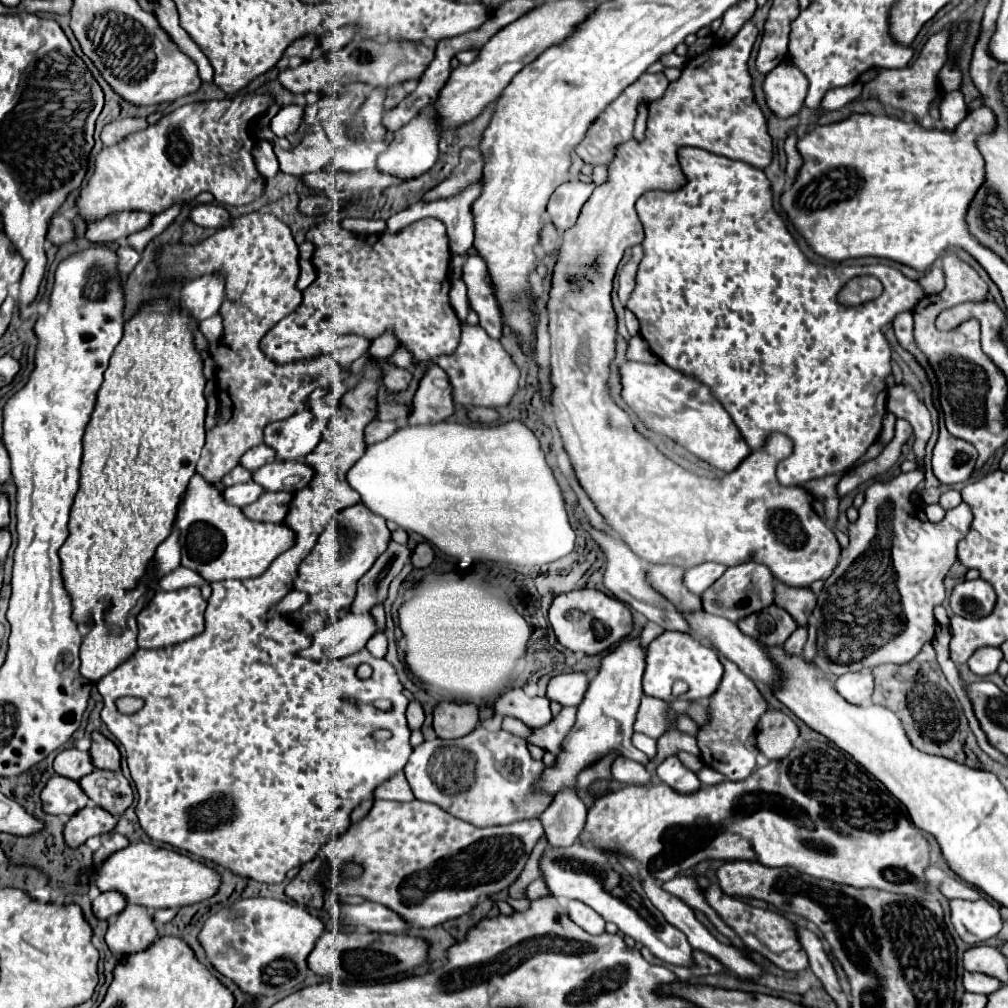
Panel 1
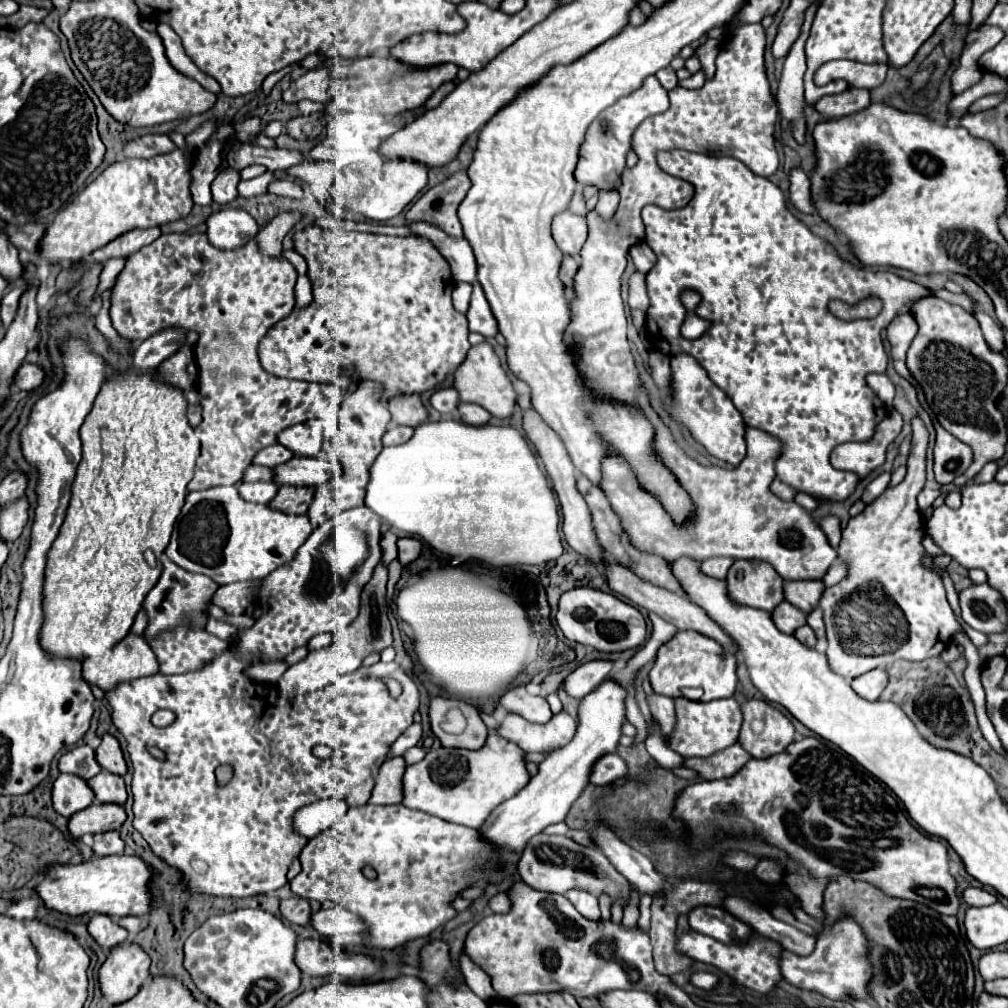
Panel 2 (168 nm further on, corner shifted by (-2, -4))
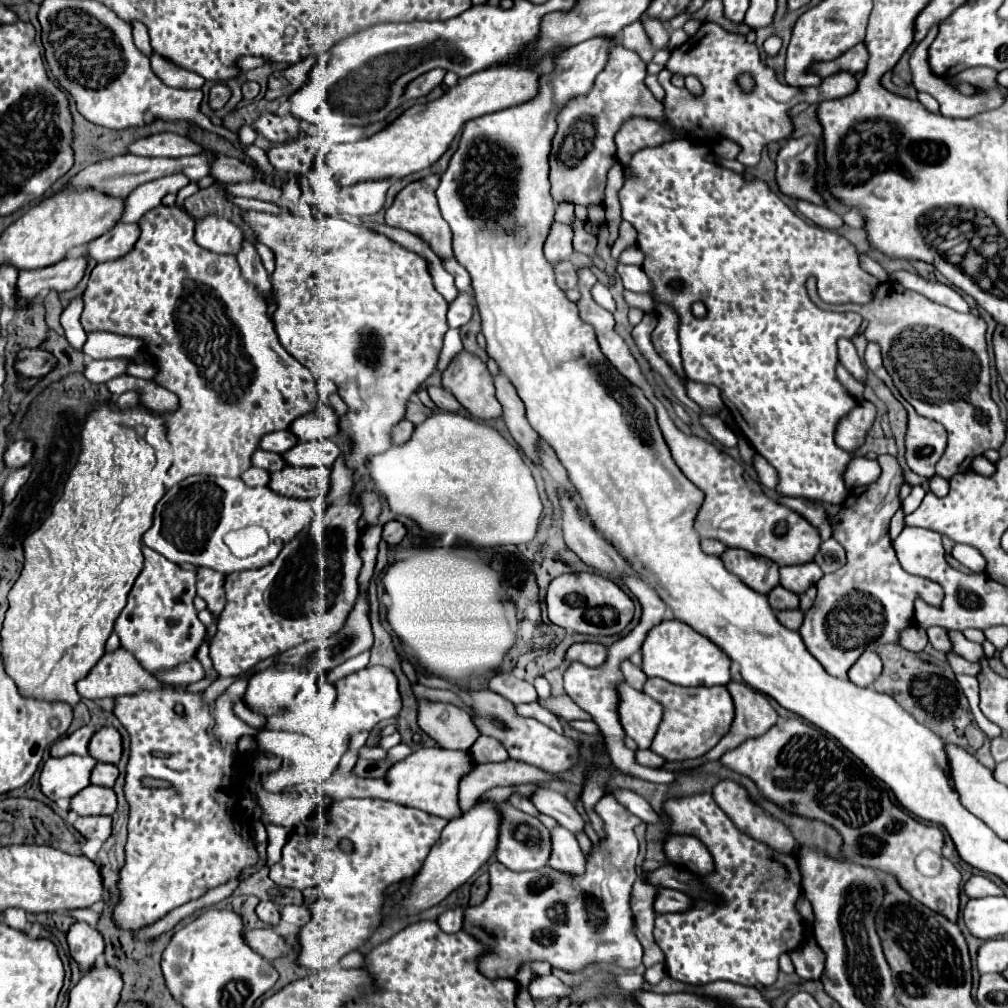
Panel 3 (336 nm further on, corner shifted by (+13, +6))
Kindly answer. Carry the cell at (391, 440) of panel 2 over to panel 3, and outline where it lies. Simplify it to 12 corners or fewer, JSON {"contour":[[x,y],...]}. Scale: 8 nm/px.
{"contour":[[404,419],[394,427],[394,441],[402,445],[412,437],[414,425]]}

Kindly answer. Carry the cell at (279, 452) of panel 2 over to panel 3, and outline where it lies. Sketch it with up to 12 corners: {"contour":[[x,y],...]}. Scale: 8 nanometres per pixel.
{"contour":[[276,431],[264,435],[260,449],[284,453],[298,439],[292,431]]}

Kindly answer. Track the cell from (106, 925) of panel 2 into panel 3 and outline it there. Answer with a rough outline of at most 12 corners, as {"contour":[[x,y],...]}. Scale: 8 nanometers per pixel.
{"contour":[[86,923],[66,935],[80,973],[104,953],[104,939]]}

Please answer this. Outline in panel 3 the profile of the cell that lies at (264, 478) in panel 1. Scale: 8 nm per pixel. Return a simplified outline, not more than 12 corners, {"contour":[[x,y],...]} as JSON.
{"contour":[[332,439],[300,441],[284,453],[292,467],[332,467],[340,447]]}

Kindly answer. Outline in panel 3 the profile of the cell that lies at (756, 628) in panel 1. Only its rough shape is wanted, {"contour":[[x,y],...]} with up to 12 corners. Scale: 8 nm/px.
{"contour":[[784,587],[768,593],[774,611],[798,609],[800,597]]}

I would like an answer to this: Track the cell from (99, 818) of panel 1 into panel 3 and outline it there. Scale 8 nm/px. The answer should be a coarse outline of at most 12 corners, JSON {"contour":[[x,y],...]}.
{"contour":[[88,785],[70,801],[78,815],[112,815],[116,793]]}

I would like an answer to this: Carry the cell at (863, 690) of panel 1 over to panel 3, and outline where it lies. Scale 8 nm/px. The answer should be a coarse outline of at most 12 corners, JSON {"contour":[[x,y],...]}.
{"contour":[[866,649],[850,667],[848,677],[868,687],[882,671],[878,653]]}

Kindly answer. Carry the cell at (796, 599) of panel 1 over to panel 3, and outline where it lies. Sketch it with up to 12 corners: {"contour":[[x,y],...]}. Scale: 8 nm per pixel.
{"contour":[[812,561],[780,567],[780,585],[804,593],[824,571]]}

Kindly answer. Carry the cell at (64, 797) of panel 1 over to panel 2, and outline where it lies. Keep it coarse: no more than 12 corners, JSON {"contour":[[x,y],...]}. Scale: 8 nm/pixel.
{"contour":[[77,775],[53,783],[53,809],[71,817],[93,803],[91,787]]}

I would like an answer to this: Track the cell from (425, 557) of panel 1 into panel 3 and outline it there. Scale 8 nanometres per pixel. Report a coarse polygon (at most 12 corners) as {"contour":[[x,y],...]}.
{"contour":[[400,521],[384,525],[382,539],[388,545],[400,543],[406,527]]}

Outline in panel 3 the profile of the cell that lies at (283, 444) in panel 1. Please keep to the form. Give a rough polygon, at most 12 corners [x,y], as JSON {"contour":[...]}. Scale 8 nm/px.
{"contour":[[326,405],[290,425],[302,441],[334,439],[338,415]]}

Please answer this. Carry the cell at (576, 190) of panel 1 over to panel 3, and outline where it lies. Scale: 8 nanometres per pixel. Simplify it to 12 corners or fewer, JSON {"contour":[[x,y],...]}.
{"contour":[[562,223],[552,225],[544,245],[552,265],[574,253],[574,231]]}

